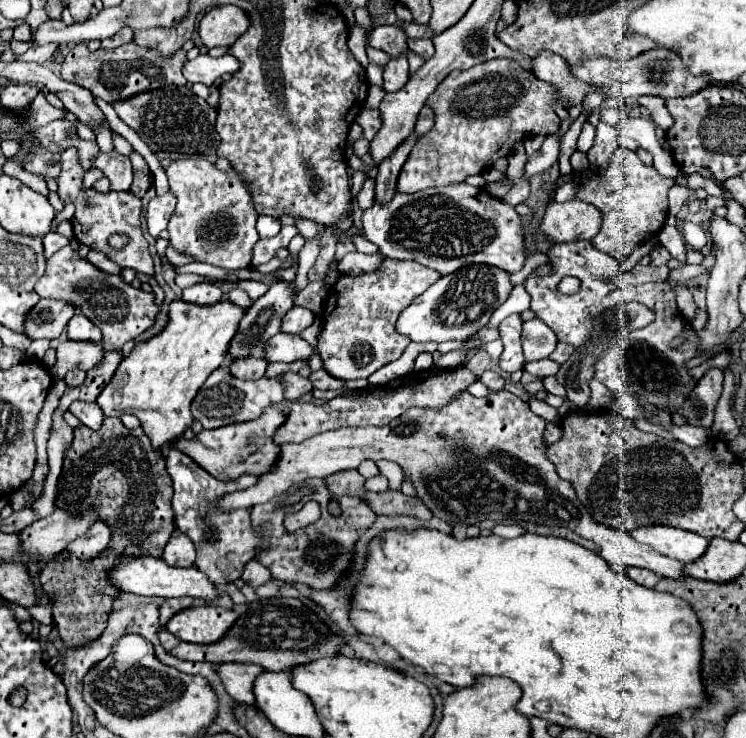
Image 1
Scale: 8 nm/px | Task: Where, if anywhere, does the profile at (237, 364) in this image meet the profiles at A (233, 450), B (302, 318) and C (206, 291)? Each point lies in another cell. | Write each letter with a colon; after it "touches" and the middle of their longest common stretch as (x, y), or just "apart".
A: apart
B: apart
C: apart

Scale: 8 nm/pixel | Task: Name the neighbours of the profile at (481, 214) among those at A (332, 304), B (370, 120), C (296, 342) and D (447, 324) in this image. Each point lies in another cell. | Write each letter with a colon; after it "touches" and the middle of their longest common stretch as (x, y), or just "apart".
A: touches (418, 262)
B: apart
C: apart
D: touches (479, 263)

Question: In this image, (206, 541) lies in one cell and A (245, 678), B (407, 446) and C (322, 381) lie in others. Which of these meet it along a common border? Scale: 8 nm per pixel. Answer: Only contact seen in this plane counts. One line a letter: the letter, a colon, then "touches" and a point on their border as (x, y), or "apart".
A: apart
B: touches (232, 491)
C: apart

